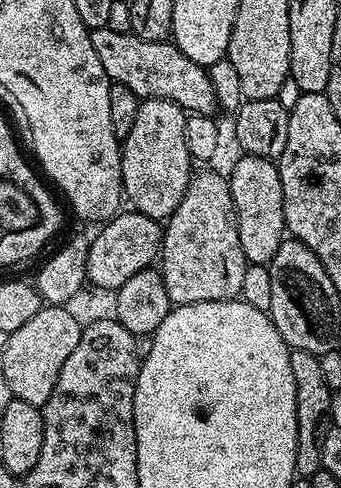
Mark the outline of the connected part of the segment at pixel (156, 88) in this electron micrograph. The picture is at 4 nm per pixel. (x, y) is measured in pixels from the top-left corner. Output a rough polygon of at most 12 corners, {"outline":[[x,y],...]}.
{"outline":[[108,26],[90,39],[110,81],[139,100],[215,113],[207,67],[173,41]]}

